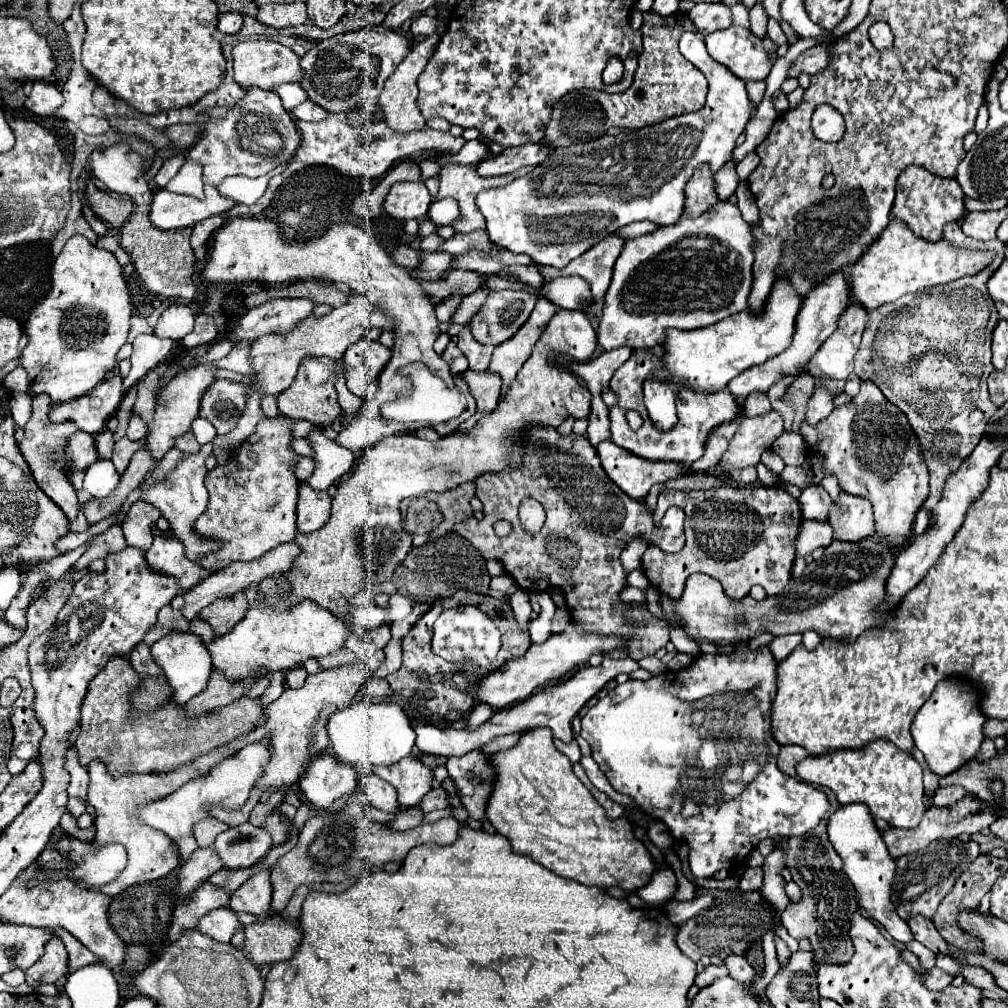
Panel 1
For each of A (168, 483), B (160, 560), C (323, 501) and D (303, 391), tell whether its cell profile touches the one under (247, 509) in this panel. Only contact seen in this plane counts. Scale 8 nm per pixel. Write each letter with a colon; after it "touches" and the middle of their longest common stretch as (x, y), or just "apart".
A: touches (198, 517)
B: touches (201, 567)
C: touches (295, 509)
D: touches (287, 416)

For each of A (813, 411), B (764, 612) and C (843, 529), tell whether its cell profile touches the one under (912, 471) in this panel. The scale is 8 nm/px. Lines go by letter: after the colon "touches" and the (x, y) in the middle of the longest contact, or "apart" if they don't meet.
A: touches (819, 421)
B: touches (905, 537)
C: touches (869, 504)

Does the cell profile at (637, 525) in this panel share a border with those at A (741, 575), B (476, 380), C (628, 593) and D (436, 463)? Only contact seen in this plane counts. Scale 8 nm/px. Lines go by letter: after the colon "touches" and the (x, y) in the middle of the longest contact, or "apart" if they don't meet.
A: touches (660, 524)
B: apart
C: touches (620, 592)
D: touches (506, 467)

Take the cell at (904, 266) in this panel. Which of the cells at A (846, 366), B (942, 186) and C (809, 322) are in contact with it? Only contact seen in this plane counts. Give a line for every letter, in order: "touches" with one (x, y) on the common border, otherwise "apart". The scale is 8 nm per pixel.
A: touches (860, 305)
B: touches (915, 233)
C: touches (848, 288)

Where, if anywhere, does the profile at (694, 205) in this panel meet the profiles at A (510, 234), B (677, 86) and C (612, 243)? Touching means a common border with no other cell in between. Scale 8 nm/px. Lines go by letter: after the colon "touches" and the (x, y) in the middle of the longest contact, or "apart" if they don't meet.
A: touches (689, 179)
B: apart
C: apart

